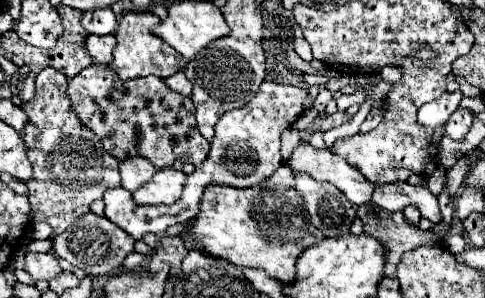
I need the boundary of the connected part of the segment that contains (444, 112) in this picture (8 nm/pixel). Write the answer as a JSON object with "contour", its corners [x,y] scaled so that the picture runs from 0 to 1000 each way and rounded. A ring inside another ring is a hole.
{"contour":[[[915,309],[903,336],[891,336],[882,349],[874,349],[862,369],[862,409],[874,423],[911,423],[924,409],[924,396],[932,389],[932,376],[944,362],[953,336],[953,309]]]}

